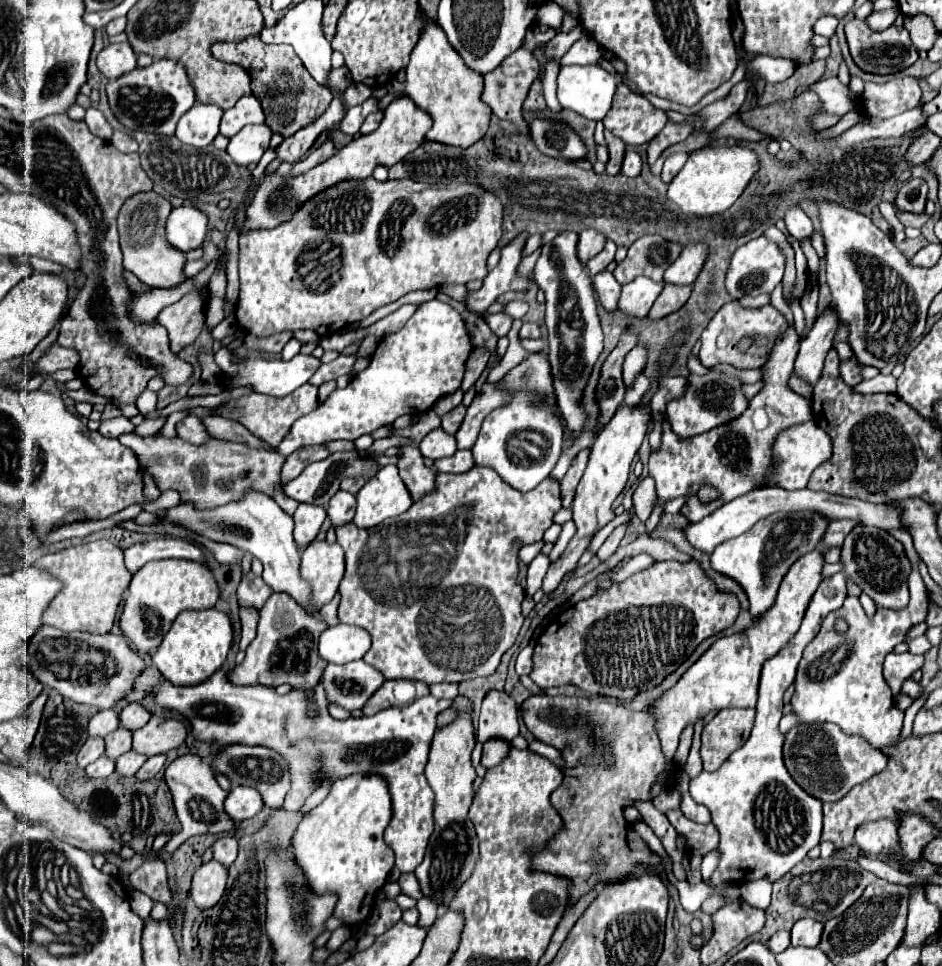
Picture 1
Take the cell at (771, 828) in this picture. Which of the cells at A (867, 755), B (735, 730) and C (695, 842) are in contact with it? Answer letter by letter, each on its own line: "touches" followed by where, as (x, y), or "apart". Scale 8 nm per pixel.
A: touches (793, 777)
B: touches (738, 748)
C: touches (717, 832)

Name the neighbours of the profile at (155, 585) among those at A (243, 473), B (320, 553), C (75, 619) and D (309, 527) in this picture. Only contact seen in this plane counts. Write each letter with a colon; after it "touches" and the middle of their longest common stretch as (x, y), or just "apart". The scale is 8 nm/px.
A: apart
B: apart
C: touches (123, 597)
D: apart

